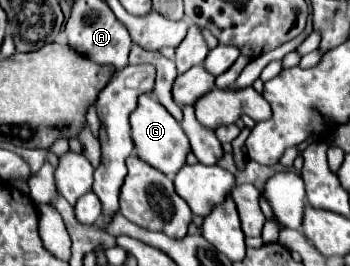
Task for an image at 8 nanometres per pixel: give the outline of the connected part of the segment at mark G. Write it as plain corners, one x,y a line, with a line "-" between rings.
153,94
139,96
139,106
131,114
131,138
135,144
135,154
169,178
173,178
185,166
185,158
191,152
181,124
177,124
177,120
155,100

